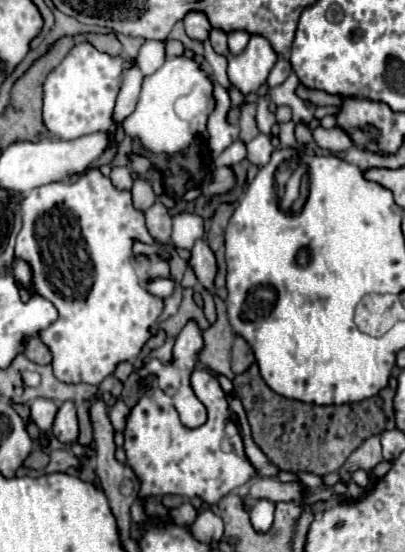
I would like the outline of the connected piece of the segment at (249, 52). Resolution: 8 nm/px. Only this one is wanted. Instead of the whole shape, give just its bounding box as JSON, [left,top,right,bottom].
[228,36,278,94]

